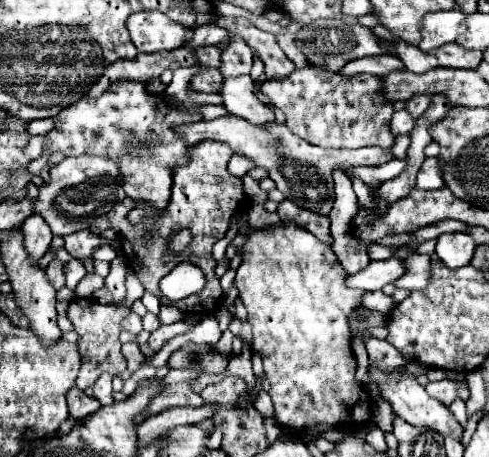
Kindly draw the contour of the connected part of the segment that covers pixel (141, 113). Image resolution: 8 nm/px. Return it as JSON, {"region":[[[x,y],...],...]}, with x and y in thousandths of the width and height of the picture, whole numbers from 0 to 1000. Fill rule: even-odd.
{"region":[[[237,177],[204,212],[168,212],[151,230],[139,230],[115,252],[110,282],[94,295],[98,330],[127,330],[135,344],[168,335],[204,335],[225,344],[303,348],[307,352],[307,400],[299,405],[254,405],[254,418],[270,435],[299,435],[315,453],[335,457],[348,431],[352,370],[376,357],[380,317],[368,317],[352,291],[352,274],[409,265],[405,247],[376,247],[356,239],[335,212],[303,208],[294,182],[282,177]]]}

